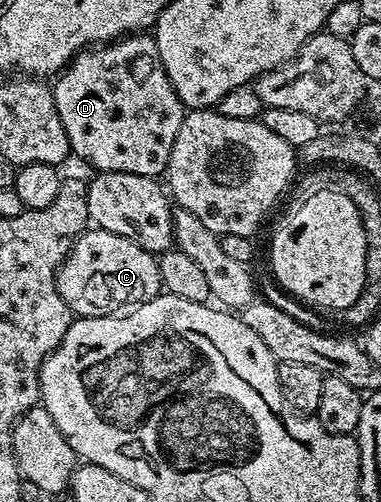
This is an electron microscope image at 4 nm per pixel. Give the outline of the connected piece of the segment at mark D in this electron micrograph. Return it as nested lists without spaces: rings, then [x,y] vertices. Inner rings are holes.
[[[150,33],[128,34],[76,54],[54,79],[53,93],[57,116],[61,116],[65,136],[69,136],[71,154],[88,162],[92,171],[133,172],[133,176],[154,179],[166,171],[169,152],[173,152],[173,140],[177,140],[177,128],[181,128],[183,123],[185,107],[161,64],[157,44]]]

